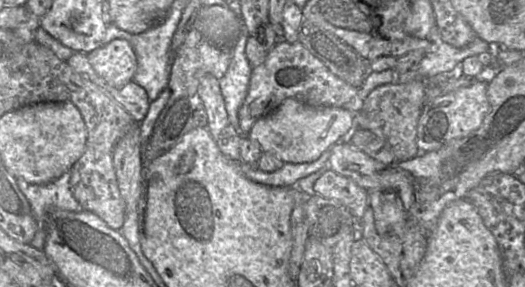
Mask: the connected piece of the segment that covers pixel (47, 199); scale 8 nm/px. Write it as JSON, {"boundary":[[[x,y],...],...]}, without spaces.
{"boundary":[[[66,172],[54,182],[36,185],[23,179],[16,179],[17,186],[28,200],[33,217],[38,226],[45,227],[47,236],[47,212],[50,208],[79,213],[83,210],[70,191],[70,172]]]}

